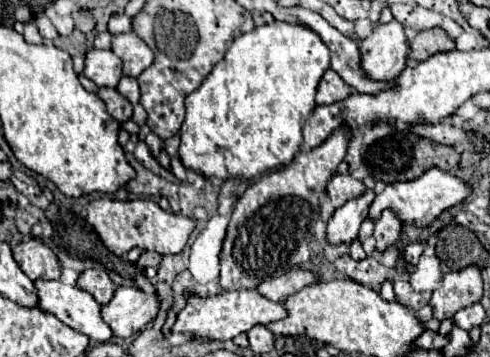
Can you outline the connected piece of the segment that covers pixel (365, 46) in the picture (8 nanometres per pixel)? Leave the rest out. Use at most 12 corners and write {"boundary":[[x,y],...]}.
{"boundary":[[377,25],[359,41],[361,67],[391,81],[407,67],[403,25]]}

